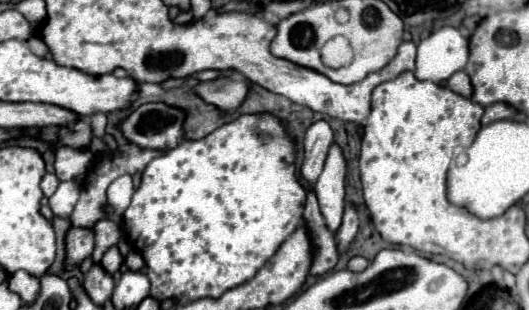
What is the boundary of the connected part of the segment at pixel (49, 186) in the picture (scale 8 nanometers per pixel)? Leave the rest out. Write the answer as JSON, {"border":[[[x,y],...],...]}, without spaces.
{"border":[[[47,174],[47,176],[41,180],[41,190],[43,190],[43,194],[45,194],[47,198],[53,196],[53,192],[57,190],[57,186],[59,186],[59,180],[57,180],[55,174]]]}

